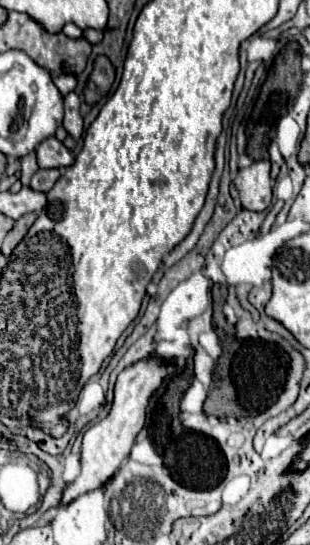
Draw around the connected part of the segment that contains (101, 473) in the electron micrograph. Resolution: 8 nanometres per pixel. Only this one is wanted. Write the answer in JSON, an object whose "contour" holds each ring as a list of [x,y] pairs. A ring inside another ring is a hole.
{"contour":[[[143,359],[119,373],[117,383],[115,383],[115,399],[113,399],[113,407],[111,407],[109,415],[103,421],[91,425],[83,435],[81,471],[79,471],[77,479],[73,483],[69,483],[67,489],[63,491],[63,497],[61,497],[63,505],[101,487],[107,479],[111,479],[119,471],[121,463],[129,457],[129,451],[131,451],[131,445],[133,445],[137,433],[145,425],[145,409],[147,409],[149,397],[163,383],[163,377],[167,377],[173,371],[175,371],[175,367],[169,361]]]}

